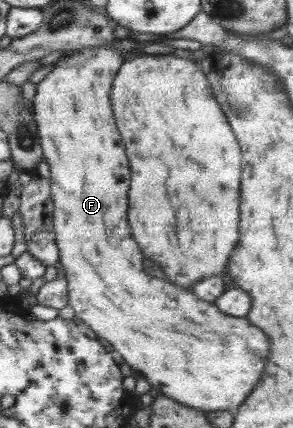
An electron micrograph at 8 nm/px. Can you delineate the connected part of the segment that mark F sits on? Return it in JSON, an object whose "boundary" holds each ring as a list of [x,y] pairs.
{"boundary":[[[110,45],[82,47],[75,50],[72,55],[64,55],[58,59],[54,65],[54,69],[36,83],[36,95],[34,95],[32,112],[34,114],[34,122],[36,122],[37,134],[39,137],[40,147],[43,150],[43,158],[50,166],[51,195],[53,200],[53,231],[54,240],[59,250],[59,261],[66,272],[66,280],[68,281],[68,304],[74,309],[75,320],[83,326],[90,327],[98,335],[98,338],[109,342],[115,351],[122,355],[125,367],[128,371],[136,371],[142,375],[150,384],[158,388],[162,395],[179,401],[181,404],[187,405],[189,408],[199,409],[200,411],[224,411],[237,410],[244,400],[248,398],[248,394],[254,390],[254,386],[262,380],[264,374],[264,366],[268,362],[270,356],[270,340],[268,336],[252,326],[251,321],[246,317],[237,317],[228,315],[228,313],[220,311],[219,307],[213,302],[206,302],[196,298],[192,292],[182,290],[174,284],[168,284],[164,280],[158,278],[150,278],[148,274],[144,274],[142,270],[142,254],[140,248],[136,246],[136,242],[130,238],[130,226],[126,222],[126,212],[128,212],[128,182],[130,182],[130,170],[128,170],[128,160],[126,160],[126,152],[124,152],[124,144],[120,140],[120,134],[116,130],[112,112],[114,108],[110,108],[110,90],[114,86],[115,76],[120,70],[120,66],[124,64],[124,55],[122,51],[116,52]]]}

